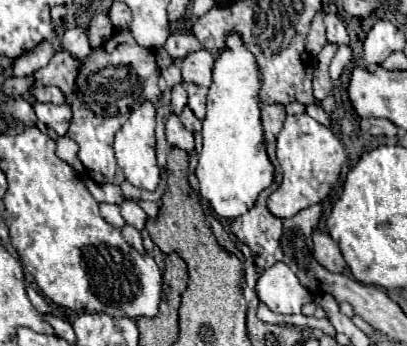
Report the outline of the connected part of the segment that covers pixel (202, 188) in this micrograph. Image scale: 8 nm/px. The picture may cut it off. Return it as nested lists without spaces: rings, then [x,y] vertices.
[[[237,31],[225,33],[225,47],[213,63],[213,83],[209,87],[207,117],[201,131],[203,149],[195,175],[199,179],[199,195],[211,203],[217,215],[227,219],[247,213],[275,177],[275,167],[263,143],[259,89],[261,71],[253,53],[243,45]]]

